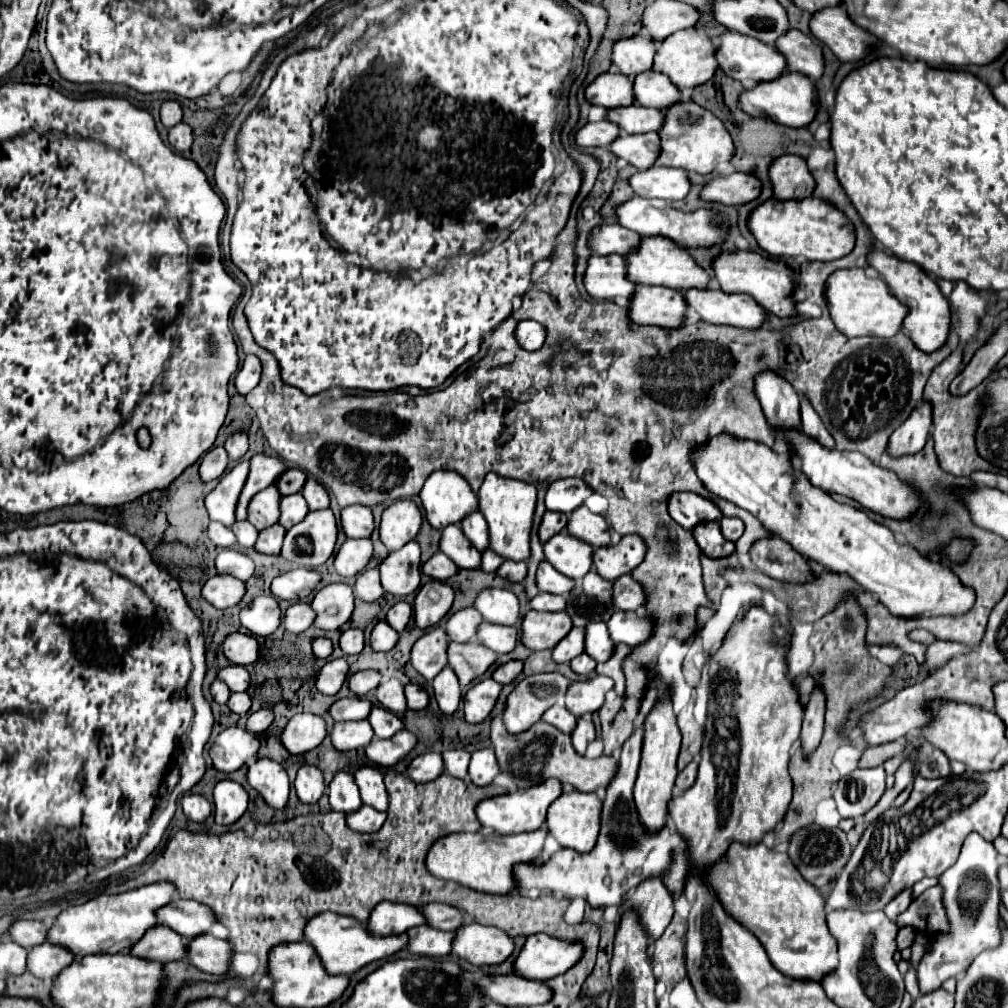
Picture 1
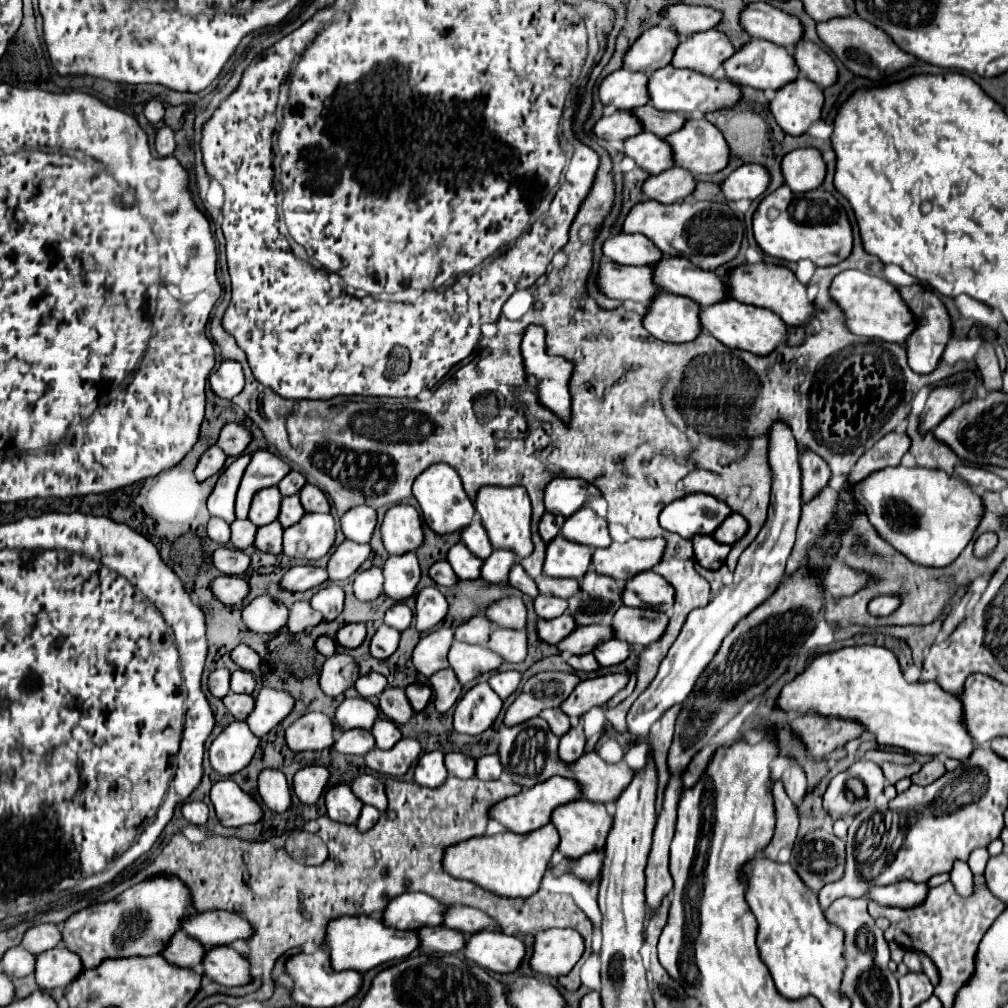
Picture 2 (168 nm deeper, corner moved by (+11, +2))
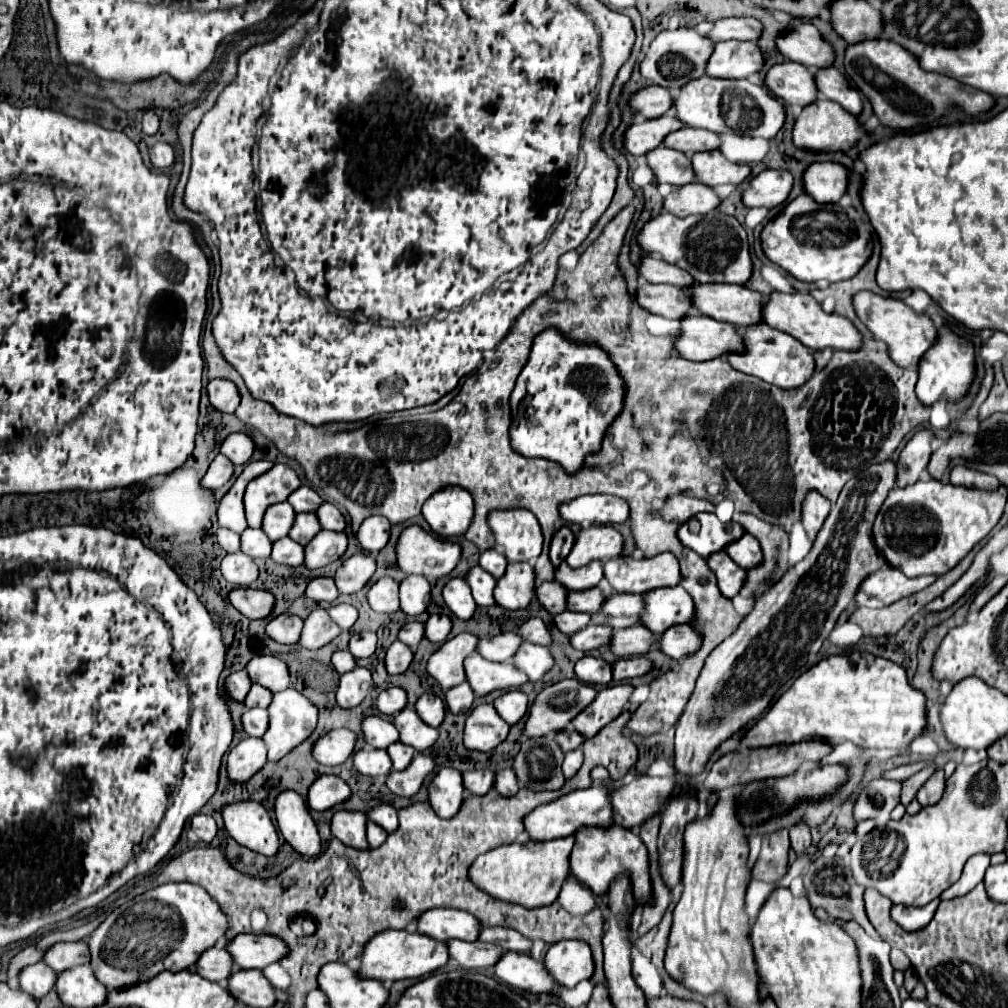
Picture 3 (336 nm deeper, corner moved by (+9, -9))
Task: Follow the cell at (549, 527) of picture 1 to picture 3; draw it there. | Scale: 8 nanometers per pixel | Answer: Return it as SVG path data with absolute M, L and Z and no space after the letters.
M560 527L550 543L550 561L558 567L574 547L574 533L568 527Z

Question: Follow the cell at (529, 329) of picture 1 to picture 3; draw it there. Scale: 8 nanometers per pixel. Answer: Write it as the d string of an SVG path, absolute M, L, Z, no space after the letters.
M548 327L536 335L526 367L522 369L510 397L510 445L522 457L540 457L560 463L560 467L574 475L584 467L584 459L602 449L602 439L614 419L624 407L624 379L608 353L598 343L584 343L566 337L562 331Z

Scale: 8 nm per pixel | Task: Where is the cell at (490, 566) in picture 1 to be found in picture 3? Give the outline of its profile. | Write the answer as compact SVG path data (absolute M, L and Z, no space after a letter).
M510 563L506 575L496 583L494 597L504 609L518 611L526 609L534 599L536 573L530 563Z

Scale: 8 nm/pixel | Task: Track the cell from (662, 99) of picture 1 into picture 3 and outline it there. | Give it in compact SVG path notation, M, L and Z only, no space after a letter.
M702 77L698 81L690 81L686 87L682 87L680 97L674 99L674 107L678 117L688 127L708 129L718 135L728 133L738 137L774 139L786 121L786 109L780 99L770 95L762 85L750 83L748 79Z

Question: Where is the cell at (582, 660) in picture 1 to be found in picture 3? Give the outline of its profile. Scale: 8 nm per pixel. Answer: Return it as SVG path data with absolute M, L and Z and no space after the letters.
M586 655L576 663L576 677L590 685L608 685L612 681L612 665L602 657Z

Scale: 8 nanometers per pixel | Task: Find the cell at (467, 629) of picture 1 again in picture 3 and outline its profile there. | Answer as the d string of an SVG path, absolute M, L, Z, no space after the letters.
M508 631L496 637L488 637L488 639L480 639L478 645L478 653L488 659L488 661L512 661L512 657L516 655L516 651L520 649L520 645L524 643L524 639L516 633L516 631Z

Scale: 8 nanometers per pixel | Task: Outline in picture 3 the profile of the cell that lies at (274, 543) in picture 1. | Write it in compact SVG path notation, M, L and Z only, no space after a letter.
M290 537L280 539L274 543L272 547L272 559L276 563L284 563L284 565L304 565L304 547L296 541L292 541Z

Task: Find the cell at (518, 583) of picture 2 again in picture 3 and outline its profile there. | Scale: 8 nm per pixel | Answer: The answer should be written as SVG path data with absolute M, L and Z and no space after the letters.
M558 581L540 583L536 587L536 599L552 615L558 615L558 613L566 611L566 607L568 607L566 597L568 597L568 589L562 583L558 583Z

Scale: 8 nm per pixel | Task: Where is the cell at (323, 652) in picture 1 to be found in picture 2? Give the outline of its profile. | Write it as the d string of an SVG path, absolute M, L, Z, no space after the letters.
M320 636L320 638L316 640L316 650L318 650L320 654L324 654L324 656L332 656L334 650L336 650L336 642L334 642L330 636Z

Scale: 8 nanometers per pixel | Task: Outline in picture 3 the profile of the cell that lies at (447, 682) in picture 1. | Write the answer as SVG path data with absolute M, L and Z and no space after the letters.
M462 683L462 685L446 691L446 705L454 715L468 713L472 709L472 703L474 703L474 693L468 687L468 683Z

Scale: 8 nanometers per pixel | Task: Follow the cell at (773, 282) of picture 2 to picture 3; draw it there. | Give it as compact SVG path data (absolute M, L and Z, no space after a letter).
M774 291L768 301L762 307L762 317L770 327L776 327L794 339L798 339L804 347L810 351L860 351L862 349L862 333L852 325L850 319L836 315L836 313L826 313L818 301L812 299L810 293L794 293L786 295L780 291Z

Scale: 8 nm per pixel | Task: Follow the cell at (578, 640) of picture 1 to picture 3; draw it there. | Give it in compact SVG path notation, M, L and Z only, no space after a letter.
M634 625L628 629L614 631L614 643L610 643L608 651L620 657L632 657L632 655L646 655L656 645L658 645L656 633L652 633L644 625Z

